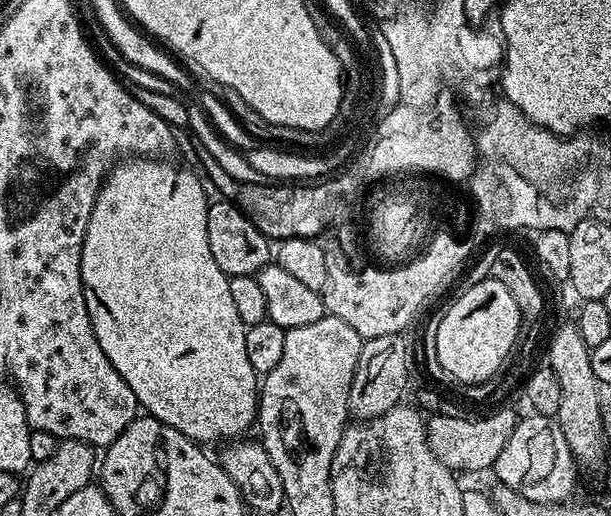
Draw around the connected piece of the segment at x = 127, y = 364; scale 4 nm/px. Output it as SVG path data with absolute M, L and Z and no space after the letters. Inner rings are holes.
M128 158L117 163L104 177L100 185L100 193L96 195L94 210L90 214L90 222L86 226L86 238L80 247L80 277L86 298L86 310L90 314L90 322L94 326L94 338L98 338L98 346L102 346L102 354L110 358L110 366L122 374L126 386L134 390L136 403L147 415L160 420L166 426L174 426L182 434L186 434L201 446L209 446L215 440L228 442L233 438L245 435L248 427L258 420L258 377L254 366L246 358L246 334L242 318L238 318L238 309L230 295L230 278L214 262L214 254L210 254L210 238L206 238L206 214L210 196L204 193L206 184L195 171L179 168L171 164L168 158Z

